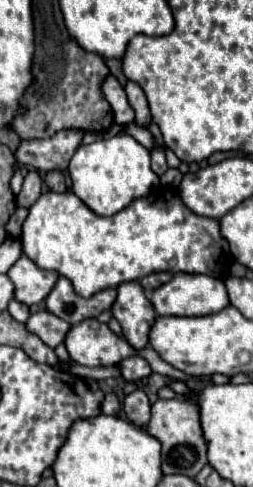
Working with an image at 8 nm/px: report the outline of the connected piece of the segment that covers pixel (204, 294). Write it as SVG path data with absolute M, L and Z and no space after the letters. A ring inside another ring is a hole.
M175 274L171 282L159 286L151 294L153 308L159 316L209 316L217 314L229 306L229 296L225 282L221 278L205 276L205 274Z

